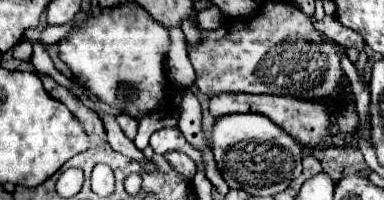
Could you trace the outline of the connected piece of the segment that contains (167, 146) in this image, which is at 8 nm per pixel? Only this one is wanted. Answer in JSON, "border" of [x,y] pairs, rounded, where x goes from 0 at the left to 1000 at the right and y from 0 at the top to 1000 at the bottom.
{"border":[[[456,630],[456,640],[419,640],[409,650],[398,680],[393,680],[393,710],[388,730],[409,760],[409,770],[435,770],[435,760],[477,760],[487,780],[497,780],[497,800],[513,820],[513,840],[523,860],[534,860],[534,810],[529,810],[529,780],[513,740],[503,740],[471,670],[471,650]]]}

